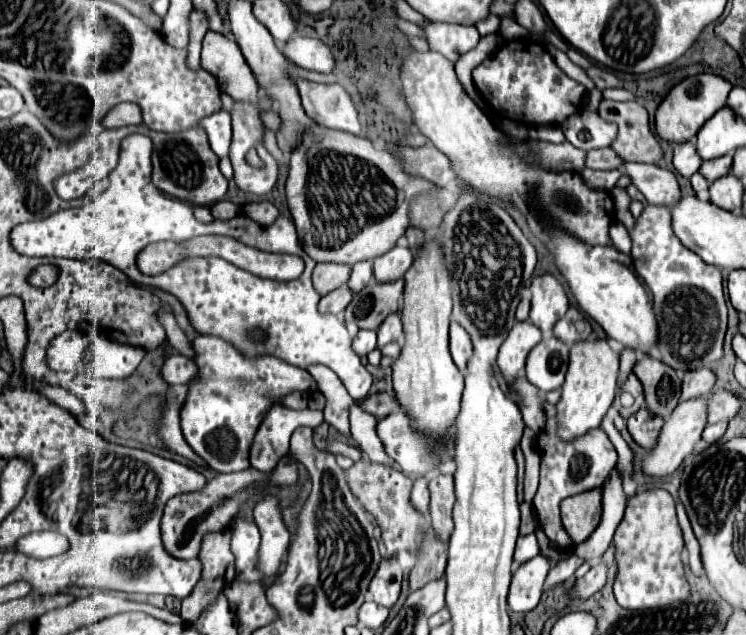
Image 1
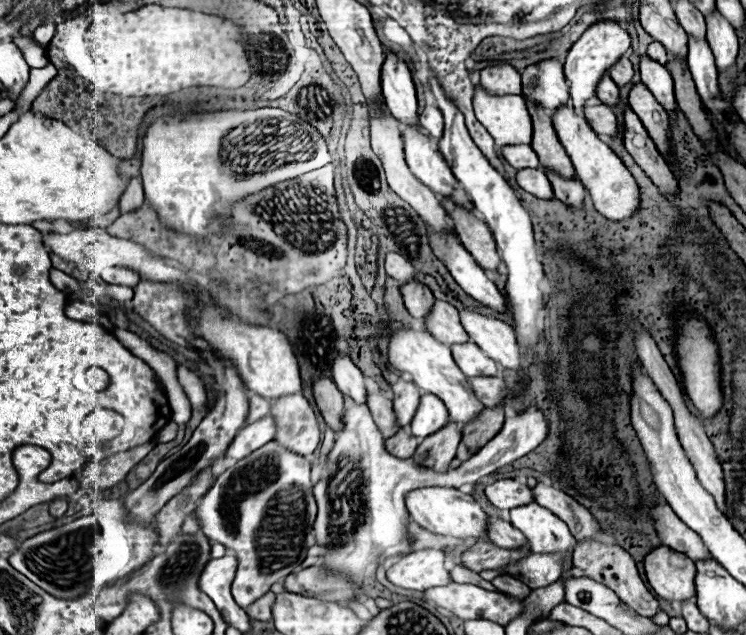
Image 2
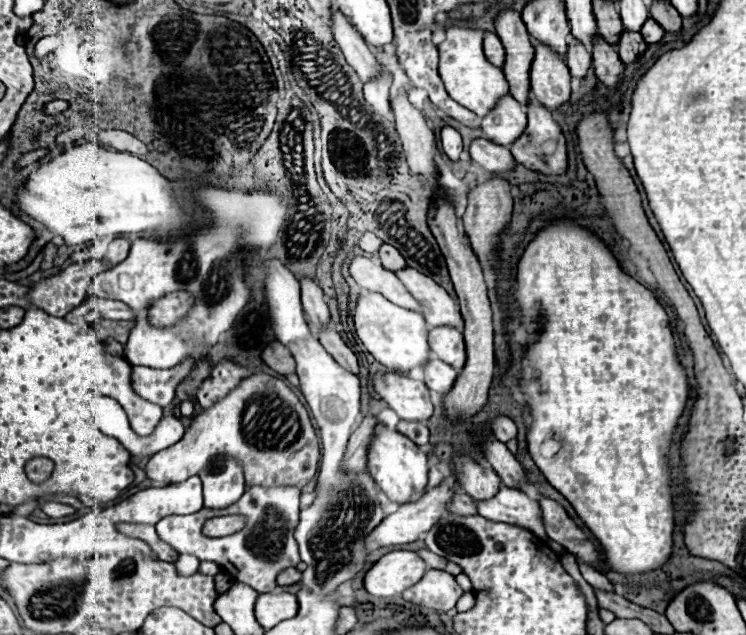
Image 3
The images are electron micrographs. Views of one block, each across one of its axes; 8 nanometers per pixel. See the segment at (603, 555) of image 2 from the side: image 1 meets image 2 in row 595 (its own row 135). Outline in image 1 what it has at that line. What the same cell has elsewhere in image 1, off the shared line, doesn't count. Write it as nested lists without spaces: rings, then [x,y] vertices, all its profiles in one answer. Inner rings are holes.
[[[602,100],[598,114],[606,122],[618,126],[618,136],[610,146],[624,162],[656,164],[662,160],[662,148],[658,144],[658,138],[654,138],[654,134],[650,132],[648,112],[636,100]]]

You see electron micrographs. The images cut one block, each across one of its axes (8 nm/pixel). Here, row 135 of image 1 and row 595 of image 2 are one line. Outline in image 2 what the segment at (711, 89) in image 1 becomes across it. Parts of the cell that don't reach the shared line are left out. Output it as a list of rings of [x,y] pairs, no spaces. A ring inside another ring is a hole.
[[[658,546],[646,556],[646,576],[654,592],[668,602],[686,602],[696,596],[696,564],[668,546]]]

